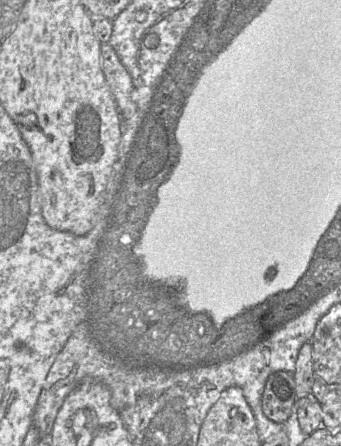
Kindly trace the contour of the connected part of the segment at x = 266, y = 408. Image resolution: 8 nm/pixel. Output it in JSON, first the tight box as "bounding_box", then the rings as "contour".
{"bounding_box":[262,371,297,424],"contour":[[[276,371],[267,378],[262,395],[262,409],[268,419],[284,424],[297,400],[294,374]]]}

